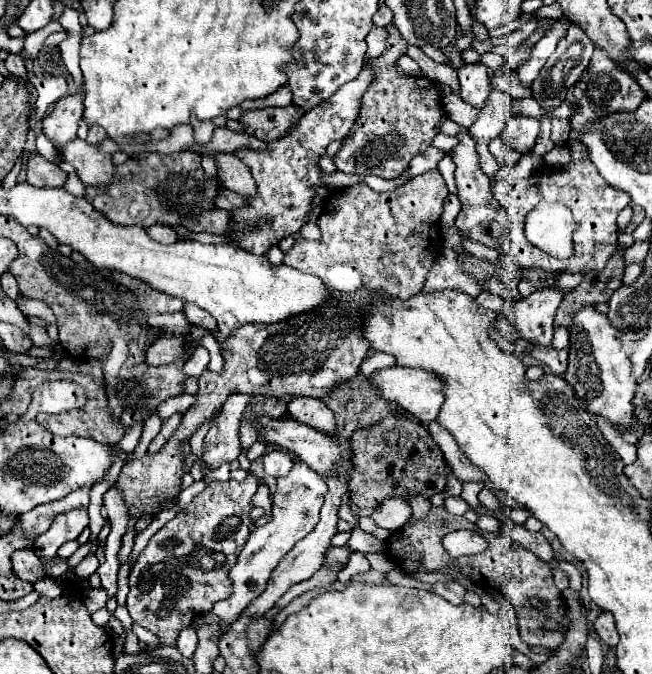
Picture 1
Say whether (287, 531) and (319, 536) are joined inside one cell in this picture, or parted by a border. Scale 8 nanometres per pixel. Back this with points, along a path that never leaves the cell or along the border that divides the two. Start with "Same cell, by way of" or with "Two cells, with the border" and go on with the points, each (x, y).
Two cells, with the border (283, 559), (286, 556), (286, 553), (289, 553), (290, 549), (293, 549), (294, 545), (297, 545), (297, 542), (301, 541), (318, 524), (321, 509)

